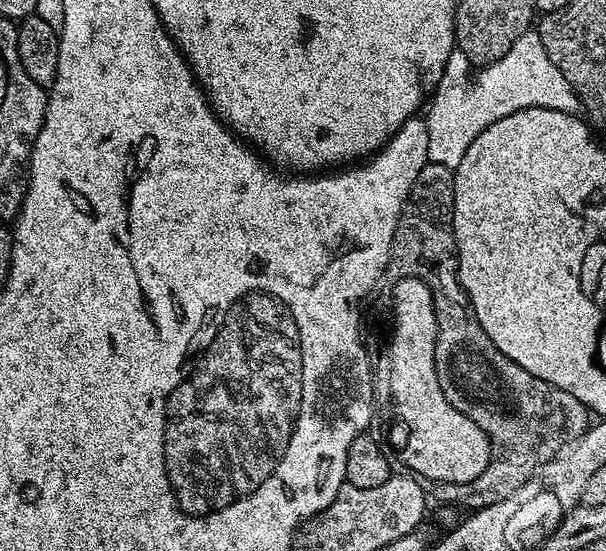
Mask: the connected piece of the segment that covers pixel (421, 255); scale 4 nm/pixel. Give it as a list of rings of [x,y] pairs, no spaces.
[[[428,163],[421,167],[421,175],[413,183],[413,187],[407,196],[405,207],[399,216],[397,229],[399,237],[393,235],[391,248],[399,253],[399,261],[411,269],[411,277],[421,279],[425,287],[433,295],[433,307],[437,315],[437,347],[435,348],[435,362],[437,363],[437,379],[441,383],[441,391],[445,391],[445,397],[457,411],[469,411],[473,409],[473,423],[485,431],[485,435],[491,444],[491,461],[485,467],[487,473],[495,469],[495,473],[511,473],[507,481],[503,481],[503,489],[507,489],[510,498],[516,495],[517,485],[521,489],[532,480],[538,465],[546,466],[554,461],[555,456],[564,452],[572,443],[578,441],[581,434],[589,428],[589,411],[569,391],[561,391],[561,387],[553,387],[553,383],[545,383],[545,379],[537,379],[525,371],[513,359],[509,359],[496,345],[485,335],[477,315],[473,311],[471,301],[463,285],[459,282],[459,259],[455,252],[455,232],[451,216],[453,215],[453,199],[455,198],[455,174],[452,169],[444,165],[432,165]]]

